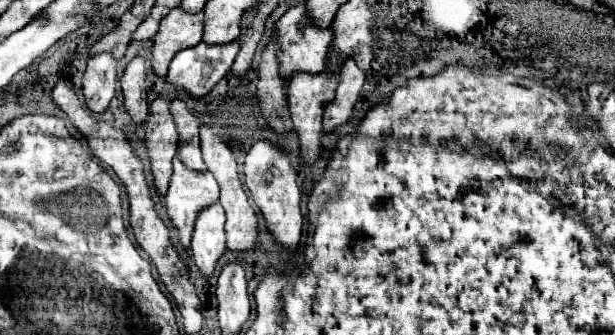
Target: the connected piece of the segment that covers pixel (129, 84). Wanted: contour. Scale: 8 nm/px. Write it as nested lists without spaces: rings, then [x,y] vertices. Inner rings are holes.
[[[134,57],[120,79],[122,93],[124,93],[124,107],[132,115],[134,123],[140,125],[148,115],[148,103],[146,103],[146,61],[144,57]]]

